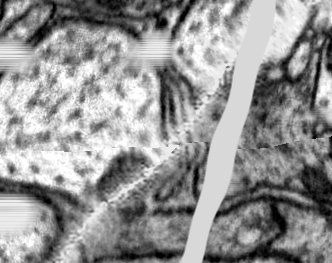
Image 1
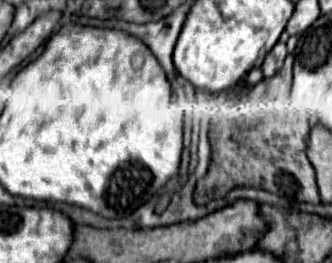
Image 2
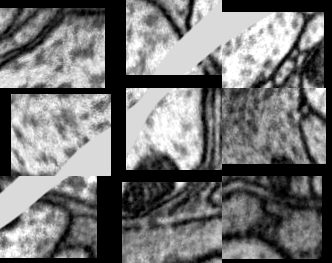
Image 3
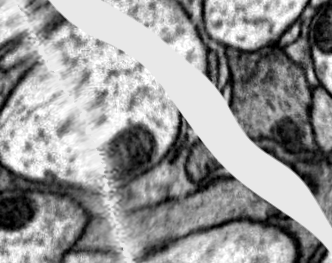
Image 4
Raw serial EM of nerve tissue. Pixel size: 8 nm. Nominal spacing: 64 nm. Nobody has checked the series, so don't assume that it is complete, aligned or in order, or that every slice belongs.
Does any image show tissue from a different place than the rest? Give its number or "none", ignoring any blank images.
none

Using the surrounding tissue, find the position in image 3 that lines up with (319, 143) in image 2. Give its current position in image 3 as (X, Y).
(315, 135)

